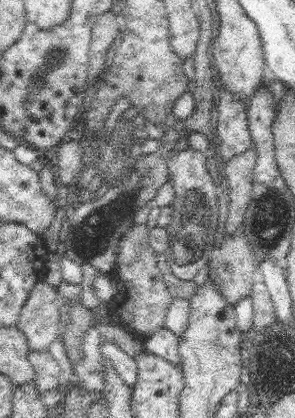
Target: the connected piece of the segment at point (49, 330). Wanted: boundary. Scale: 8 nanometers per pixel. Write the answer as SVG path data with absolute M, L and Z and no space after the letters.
M37 280L17 320L31 350L47 352L49 344L59 340L59 316L59 294L45 280Z

